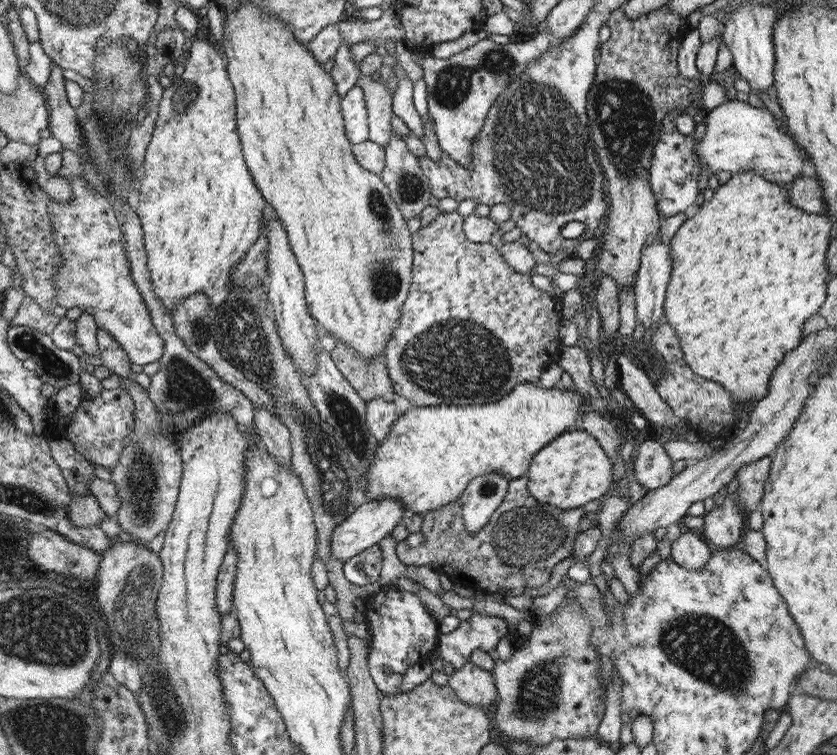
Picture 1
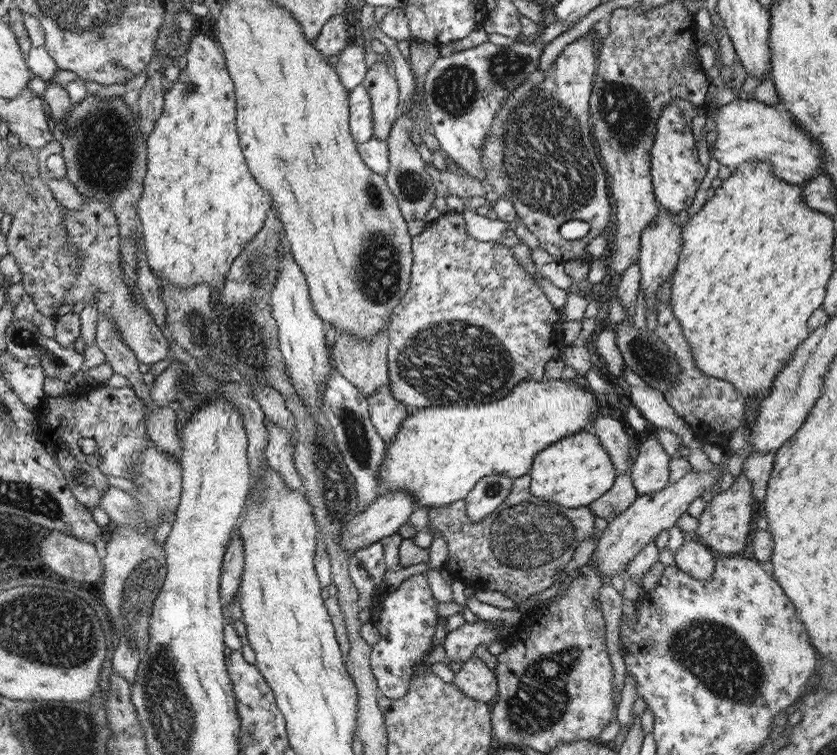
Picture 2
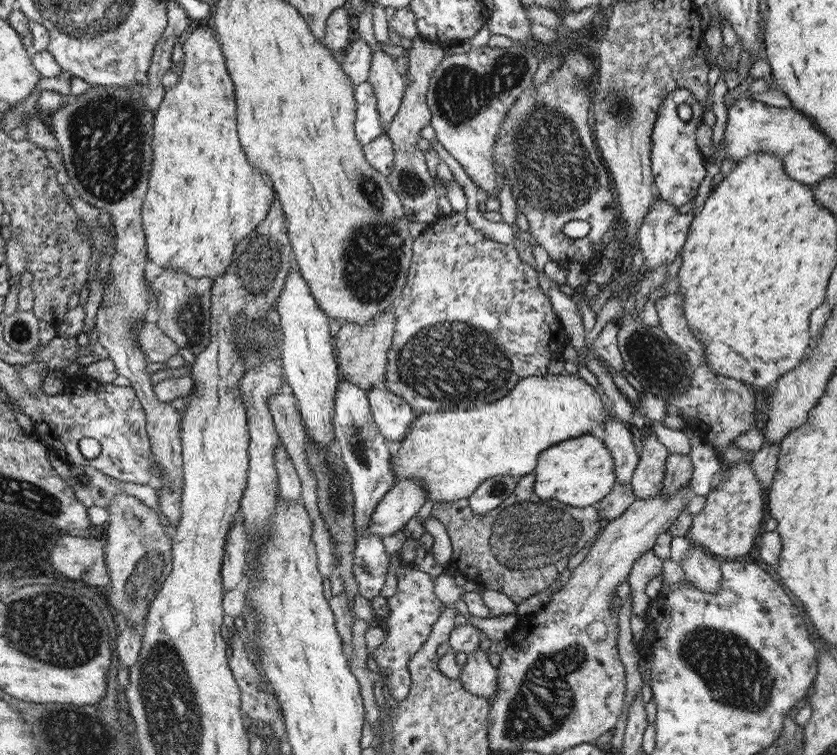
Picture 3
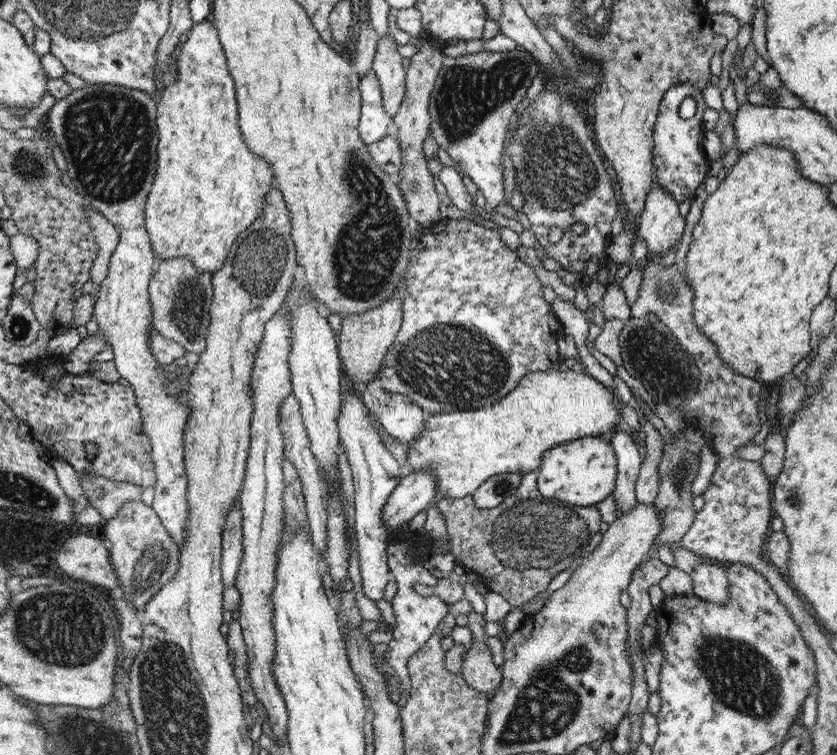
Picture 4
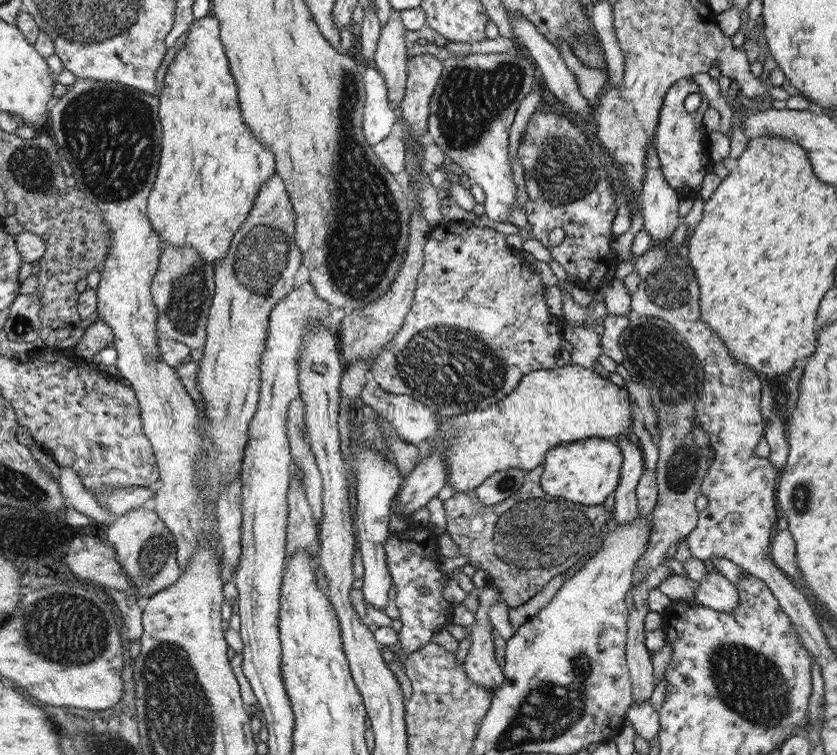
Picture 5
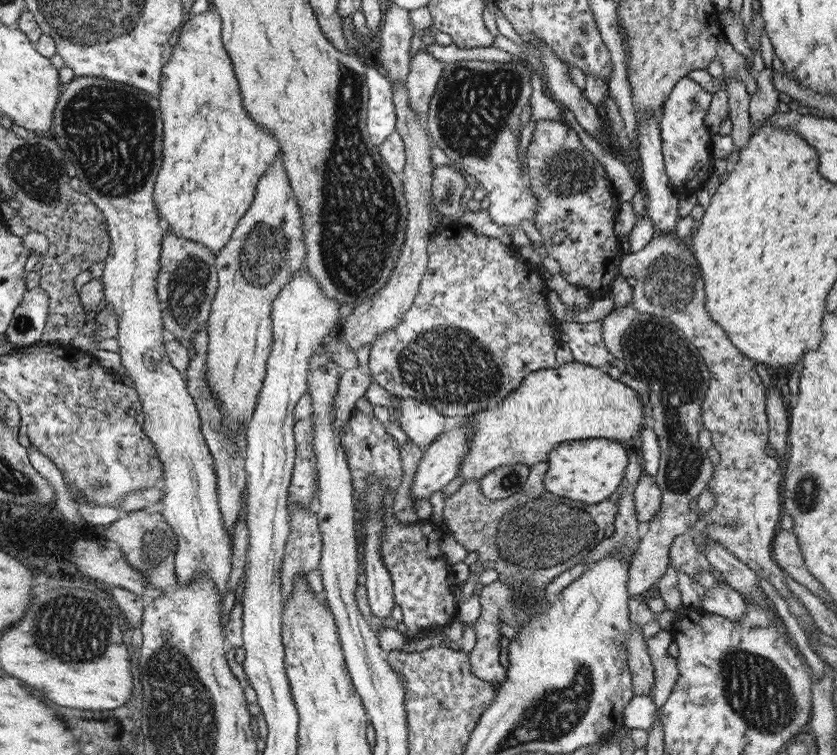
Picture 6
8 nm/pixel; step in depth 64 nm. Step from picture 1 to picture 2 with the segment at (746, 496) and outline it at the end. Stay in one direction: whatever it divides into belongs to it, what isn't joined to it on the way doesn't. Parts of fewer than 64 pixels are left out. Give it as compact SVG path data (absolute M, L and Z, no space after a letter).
M775 451L768 454L751 454L744 462L742 474L752 482L752 496L756 506L761 506L767 495L767 485L774 465Z

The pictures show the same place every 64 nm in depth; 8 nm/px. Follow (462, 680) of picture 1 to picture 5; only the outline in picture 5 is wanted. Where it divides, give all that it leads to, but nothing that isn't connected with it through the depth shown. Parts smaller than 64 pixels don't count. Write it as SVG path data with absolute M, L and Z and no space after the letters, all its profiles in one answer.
M486 584L479 596L479 606L474 622L468 628L471 635L471 645L463 662L464 670L470 680L489 690L494 690L504 682L503 667L495 660L493 639L494 631L492 621L488 616L489 608L503 600L500 589L492 584Z

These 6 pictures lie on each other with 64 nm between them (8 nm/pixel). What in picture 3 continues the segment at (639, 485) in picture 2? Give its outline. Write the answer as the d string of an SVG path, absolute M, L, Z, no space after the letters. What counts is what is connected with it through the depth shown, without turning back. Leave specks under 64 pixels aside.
M655 433L639 440L638 465L634 469L631 489L636 499L650 499L661 493L668 450L660 444Z

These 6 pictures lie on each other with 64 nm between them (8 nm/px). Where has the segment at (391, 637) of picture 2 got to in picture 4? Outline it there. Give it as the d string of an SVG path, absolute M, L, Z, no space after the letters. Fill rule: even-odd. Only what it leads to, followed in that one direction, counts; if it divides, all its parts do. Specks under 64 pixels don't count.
M416 535L415 540L390 543L387 545L387 565L392 579L396 581L397 592L391 605L396 617L396 627L387 626L387 630L393 631L392 640L389 642L390 651L386 651L380 657L380 663L384 666L392 666L394 675L397 674L402 684L403 692L409 692L410 677L407 669L409 658L416 654L432 638L432 635L443 625L443 618L449 611L449 604L440 597L435 596L432 591L438 584L439 579L430 574L424 568L423 560L429 551L425 537ZM413 550L413 553L411 553Z

